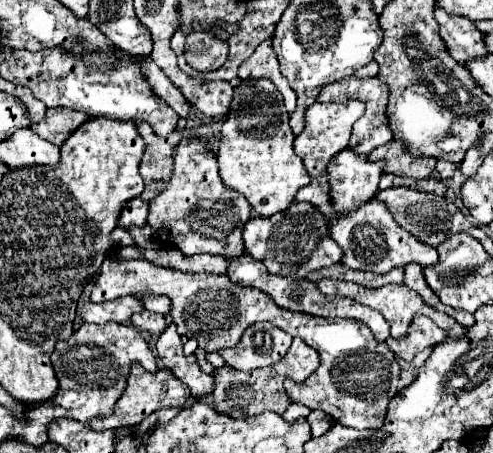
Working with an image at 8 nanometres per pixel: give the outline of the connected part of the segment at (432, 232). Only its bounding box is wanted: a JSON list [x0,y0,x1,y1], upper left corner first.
[373,187,465,247]

